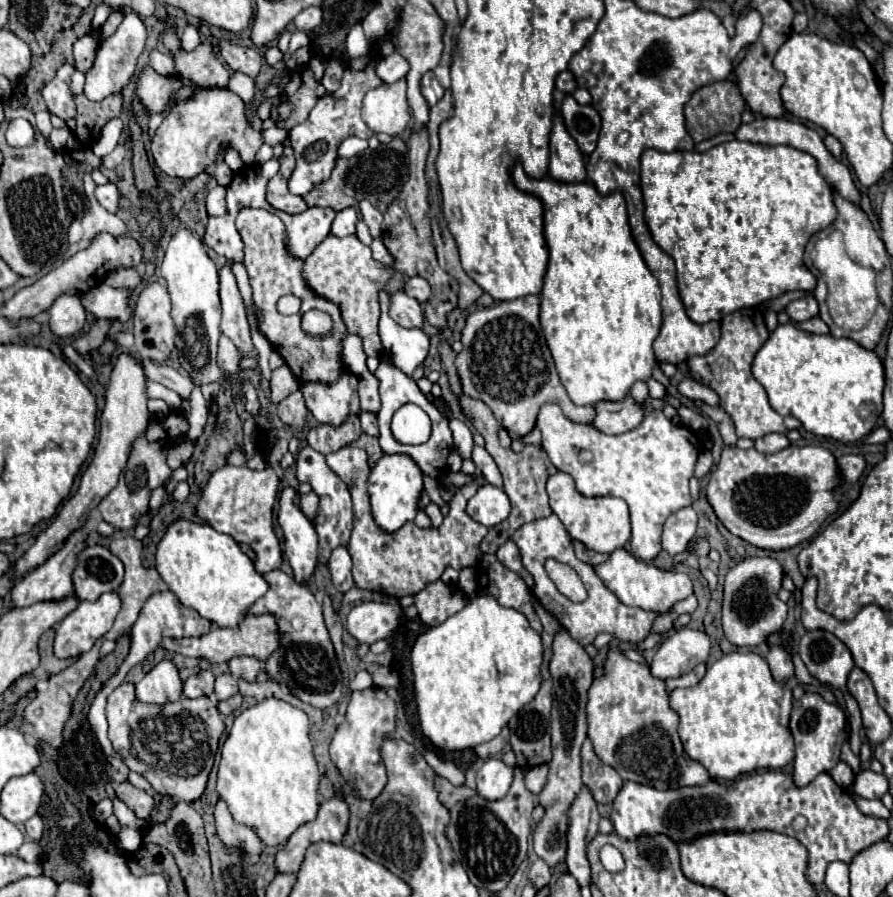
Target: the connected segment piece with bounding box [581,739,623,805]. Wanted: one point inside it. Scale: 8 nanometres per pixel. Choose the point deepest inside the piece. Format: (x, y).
(604, 783)

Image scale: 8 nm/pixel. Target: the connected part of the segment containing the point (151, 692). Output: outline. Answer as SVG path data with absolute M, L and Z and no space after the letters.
M165 659L157 663L139 683L137 683L137 699L143 703L169 703L177 701L183 695L183 681L179 677L179 669L173 661Z

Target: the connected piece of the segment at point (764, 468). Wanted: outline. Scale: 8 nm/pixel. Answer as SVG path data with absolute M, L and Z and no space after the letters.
M727 445L707 487L707 499L733 535L759 549L783 551L813 537L821 523L839 509L835 493L841 483L837 459L825 447L789 445L779 453L765 455L757 449L743 451Z

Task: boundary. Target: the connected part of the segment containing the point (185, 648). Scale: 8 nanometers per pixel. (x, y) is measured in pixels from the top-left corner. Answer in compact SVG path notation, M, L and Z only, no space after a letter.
M247 615L239 623L237 629L217 627L217 629L211 629L207 635L189 637L189 639L167 639L165 637L161 641L161 647L165 651L181 653L185 657L203 657L203 659L209 659L211 663L225 663L237 655L253 655L259 661L265 661L277 649L277 639L279 639L279 631L277 631L277 621L273 615Z

